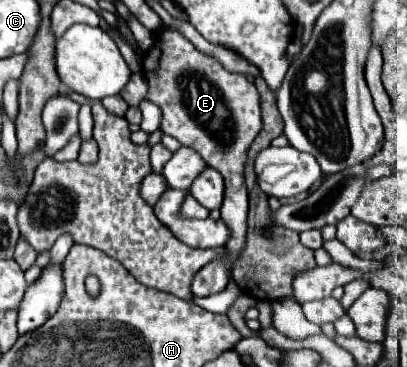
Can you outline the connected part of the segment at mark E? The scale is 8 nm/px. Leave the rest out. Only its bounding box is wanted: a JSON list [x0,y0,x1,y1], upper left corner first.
[143,27,261,297]

